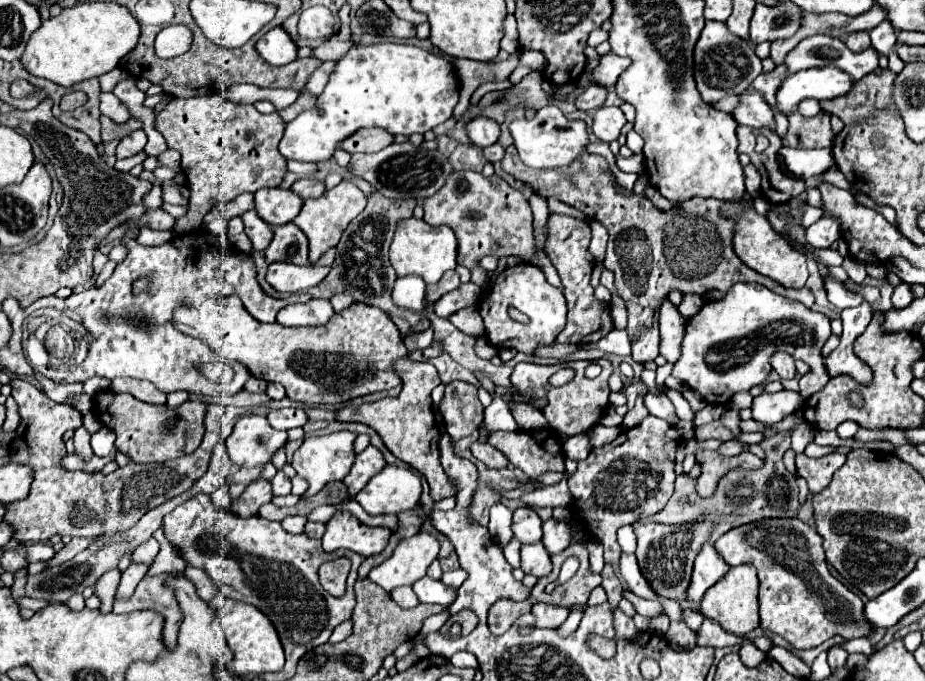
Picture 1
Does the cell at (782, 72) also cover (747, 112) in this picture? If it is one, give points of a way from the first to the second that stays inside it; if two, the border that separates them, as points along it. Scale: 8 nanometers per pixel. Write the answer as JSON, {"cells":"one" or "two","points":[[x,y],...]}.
{"cells":"two","points":[[751,86],[754,89],[757,89],[759,92],[761,92],[761,94],[764,96],[765,102],[768,103],[768,105],[773,110],[775,110]]}

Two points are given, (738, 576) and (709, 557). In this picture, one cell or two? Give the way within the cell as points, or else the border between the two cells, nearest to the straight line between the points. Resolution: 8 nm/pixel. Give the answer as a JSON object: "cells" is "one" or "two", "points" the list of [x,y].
{"cells":"two","points":[[700,604],[704,593],[714,583],[720,581],[728,573],[731,566]]}

